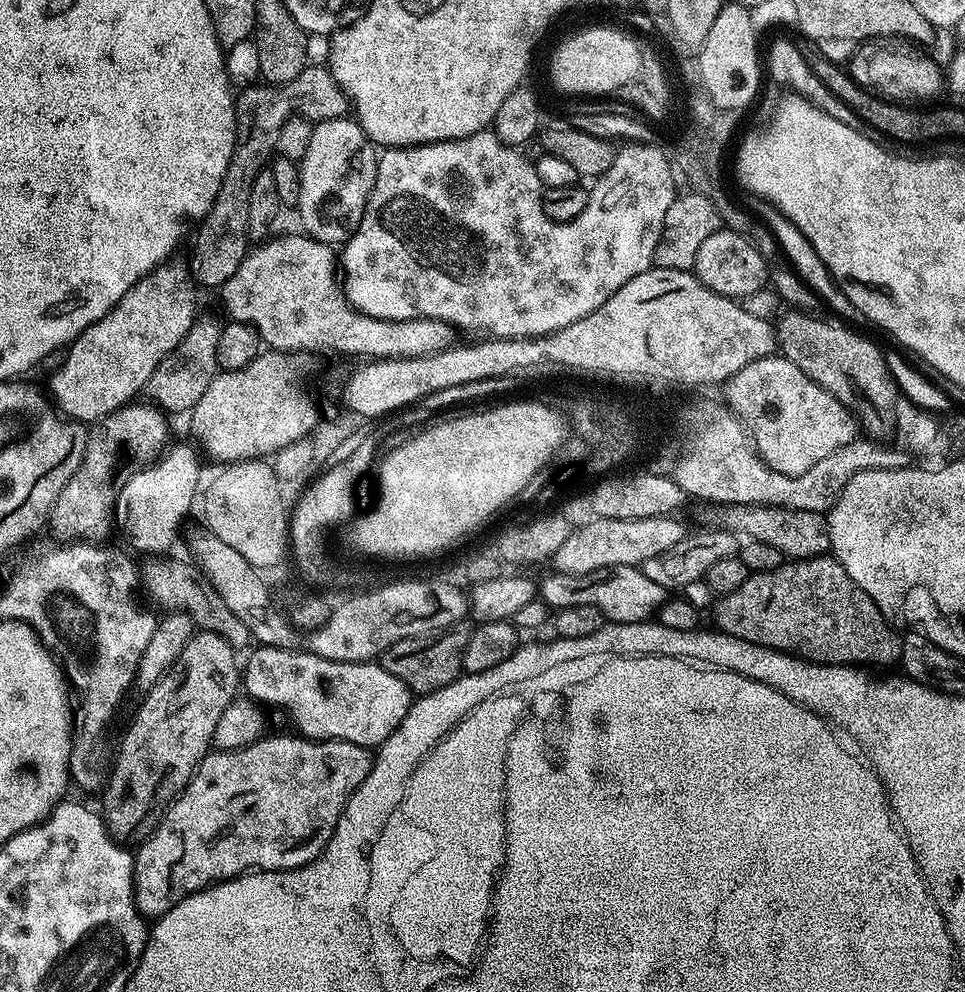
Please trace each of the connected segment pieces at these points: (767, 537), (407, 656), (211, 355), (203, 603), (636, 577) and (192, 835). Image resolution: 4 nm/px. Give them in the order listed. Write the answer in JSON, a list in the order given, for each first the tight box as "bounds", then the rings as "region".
[{"bounds":[704,504,830,560],"region":[[[725,504],[708,506],[704,512],[705,525],[719,526],[726,532],[735,532],[741,538],[767,542],[775,546],[785,558],[809,560],[812,556],[823,556],[830,549],[828,518],[823,512],[779,508],[769,504]]]},{"bounds":[382,622,472,696],"region":[[[461,622],[451,628],[442,628],[439,632],[427,636],[411,636],[402,638],[402,642],[394,642],[385,650],[382,667],[394,678],[398,678],[408,687],[408,691],[416,696],[425,696],[434,690],[442,690],[442,686],[450,686],[464,672],[464,651],[472,637],[472,628]]]},{"bounds":[146,318,221,414],"region":[[[198,318],[193,322],[186,338],[182,338],[182,342],[178,342],[175,350],[166,358],[162,358],[158,370],[154,370],[154,374],[150,374],[146,389],[147,399],[155,402],[168,414],[173,414],[172,412],[191,413],[198,398],[202,398],[202,394],[206,394],[210,382],[216,377],[218,338],[221,327],[221,321],[216,320]]]},{"bounds":[142,558,250,650],"region":[[[148,558],[142,564],[142,588],[148,591],[148,596],[168,612],[184,612],[197,629],[213,632],[232,645],[233,649],[240,650],[244,643],[250,640],[250,635],[241,619],[226,606],[219,594],[212,588],[201,573],[191,563],[183,564],[180,560],[164,560],[168,558]]]},{"bounds":[538,566,666,624],"region":[[[610,566],[590,574],[562,574],[553,571],[538,584],[538,596],[549,609],[559,610],[572,606],[596,606],[605,621],[613,624],[643,624],[659,613],[666,601],[666,590],[648,578],[643,567]]]},{"bounds":[132,734,373,918],"region":[[[268,734],[257,740],[255,744],[247,744],[244,748],[209,751],[192,773],[192,778],[188,781],[184,791],[168,805],[168,811],[161,818],[160,825],[152,831],[152,835],[147,840],[135,849],[132,866],[132,898],[136,903],[137,911],[145,918],[159,918],[172,909],[175,904],[182,902],[182,898],[195,892],[201,892],[209,884],[219,884],[221,880],[233,880],[235,876],[243,876],[253,870],[283,872],[285,868],[301,868],[302,865],[309,864],[330,842],[330,838],[338,826],[338,818],[342,818],[342,810],[346,806],[346,802],[350,802],[354,790],[358,790],[358,786],[362,786],[366,774],[370,774],[373,759],[373,753],[369,749],[358,746],[354,742],[331,738],[309,740],[299,734],[293,734],[293,736]]]}]

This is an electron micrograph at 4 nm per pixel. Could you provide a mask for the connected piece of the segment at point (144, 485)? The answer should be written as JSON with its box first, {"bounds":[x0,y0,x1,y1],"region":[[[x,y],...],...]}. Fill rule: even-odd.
{"bounds":[115,444,200,554],"region":[[[180,444],[169,447],[162,459],[151,468],[134,474],[130,482],[116,500],[115,519],[124,527],[128,540],[144,554],[164,554],[176,540],[176,531],[184,520],[184,515],[192,508],[192,499],[197,499],[200,484],[200,460],[195,447]],[[196,452],[197,456],[196,457]],[[200,484],[200,485],[199,485]],[[196,487],[197,492],[196,492]]]}

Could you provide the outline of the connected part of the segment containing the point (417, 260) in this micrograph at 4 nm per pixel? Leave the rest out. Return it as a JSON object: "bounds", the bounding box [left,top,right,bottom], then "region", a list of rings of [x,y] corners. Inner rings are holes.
{"bounds":[340,130,678,338],"region":[[[485,130],[482,132],[475,132],[470,134],[466,138],[461,140],[444,140],[440,144],[416,144],[413,148],[385,148],[379,153],[377,159],[377,176],[376,181],[373,184],[372,193],[370,193],[368,202],[366,204],[366,213],[357,229],[350,235],[346,240],[343,249],[342,258],[340,257],[340,264],[342,272],[346,274],[346,278],[343,279],[343,287],[346,292],[346,296],[349,301],[349,305],[354,307],[359,313],[366,315],[369,319],[381,319],[381,320],[411,320],[414,317],[425,317],[425,318],[437,318],[444,321],[450,322],[450,324],[462,328],[489,328],[491,335],[496,338],[539,338],[542,336],[549,335],[559,330],[559,328],[565,328],[570,326],[574,322],[578,322],[578,318],[586,318],[592,312],[598,310],[598,306],[602,306],[602,302],[606,302],[606,298],[610,298],[615,292],[623,286],[630,278],[634,278],[638,274],[642,274],[646,269],[653,267],[656,259],[656,246],[660,241],[660,235],[662,234],[662,226],[664,225],[664,219],[666,218],[666,210],[670,210],[670,206],[676,201],[678,195],[678,189],[676,189],[676,180],[672,177],[674,174],[674,164],[671,159],[667,162],[646,162],[646,198],[634,198],[630,202],[612,202],[612,210],[608,210],[610,214],[598,214],[598,210],[589,210],[586,207],[586,214],[578,214],[578,218],[574,218],[570,222],[565,224],[553,224],[550,218],[546,218],[546,214],[542,210],[542,194],[544,188],[540,183],[538,174],[536,173],[536,165],[531,159],[527,160],[523,156],[519,147],[504,144],[500,139],[496,137],[495,131]],[[576,248],[580,248],[580,268],[564,268],[564,252],[568,256],[572,256],[576,252]]]}

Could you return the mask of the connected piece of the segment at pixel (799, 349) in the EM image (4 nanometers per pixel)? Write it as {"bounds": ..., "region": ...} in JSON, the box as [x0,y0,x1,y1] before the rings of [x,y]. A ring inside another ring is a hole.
{"bounds":[776,310,900,432],"region":[[[795,310],[785,313],[776,326],[779,351],[852,411],[864,428],[882,432],[895,426],[900,391],[888,368],[885,351],[860,334],[818,319]]]}

